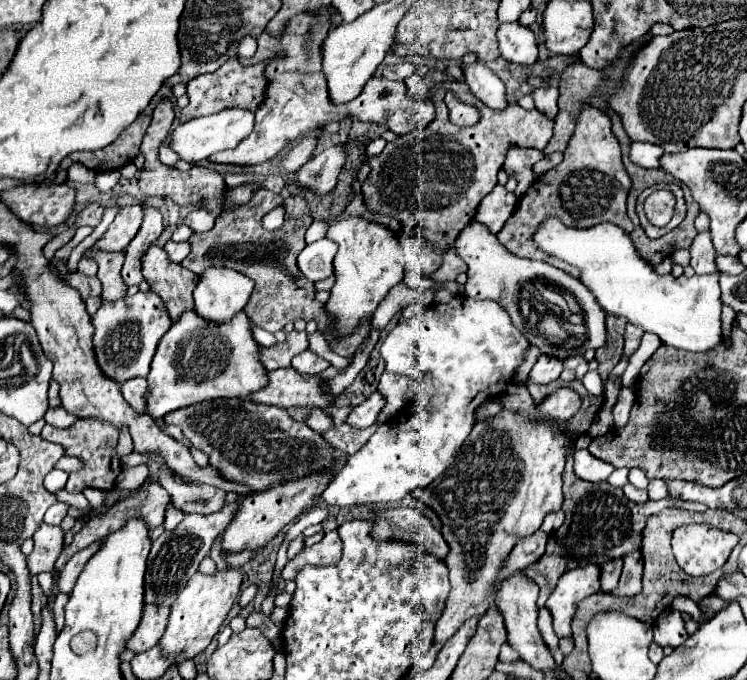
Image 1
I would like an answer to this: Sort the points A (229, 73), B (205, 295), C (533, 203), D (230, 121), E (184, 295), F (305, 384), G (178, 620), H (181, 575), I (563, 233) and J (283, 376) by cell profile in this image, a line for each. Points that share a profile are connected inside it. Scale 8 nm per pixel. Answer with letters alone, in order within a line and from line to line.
A
B
C
D
E
F J
G
H
I

